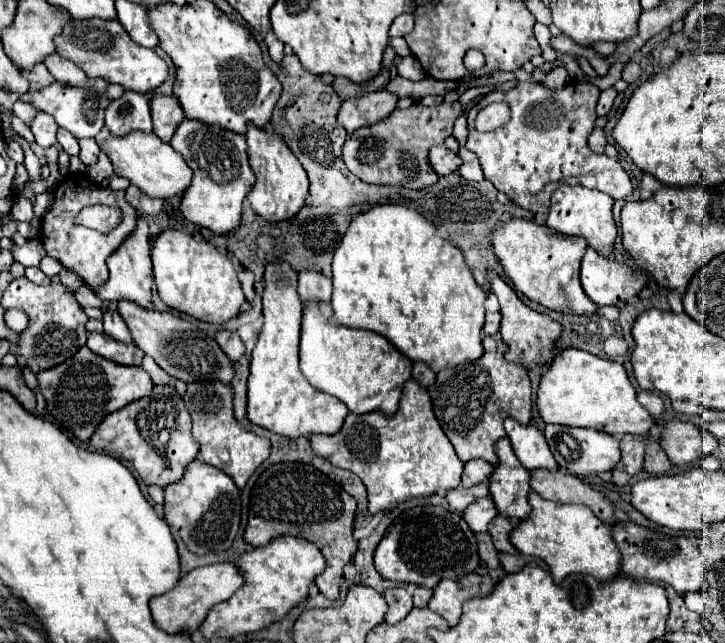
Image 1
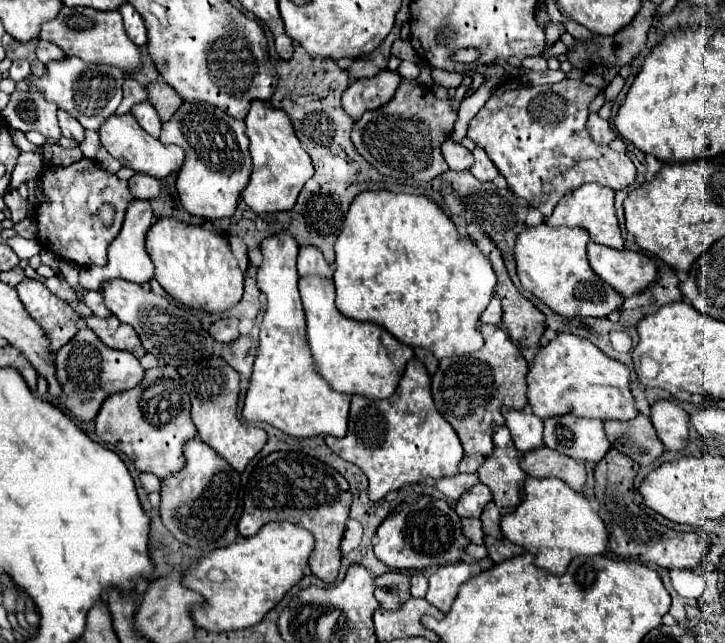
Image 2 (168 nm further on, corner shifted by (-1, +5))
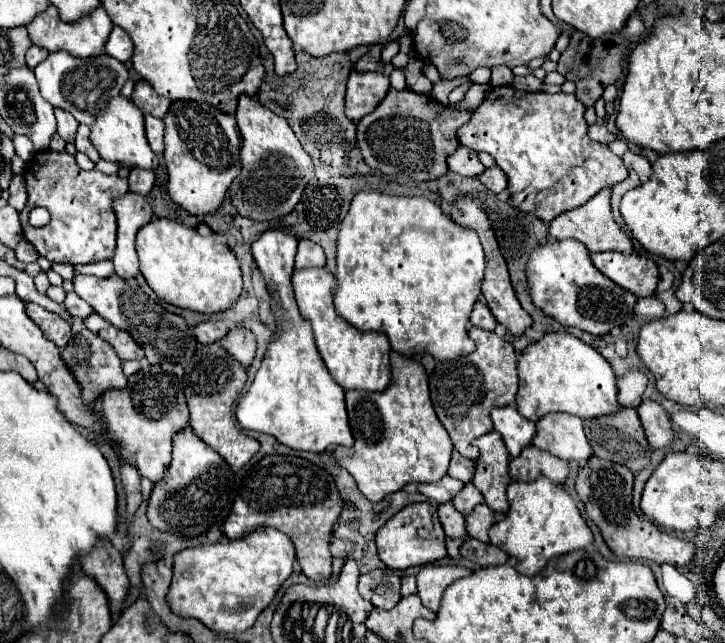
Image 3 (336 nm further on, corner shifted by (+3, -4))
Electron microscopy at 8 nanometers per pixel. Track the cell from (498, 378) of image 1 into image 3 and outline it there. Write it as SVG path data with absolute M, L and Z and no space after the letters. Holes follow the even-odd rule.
M471 326L469 336L475 340L477 348L475 352L457 358L457 360L445 360L437 362L431 378L429 378L429 388L431 388L431 400L433 408L437 412L437 418L449 432L453 446L457 452L465 458L477 460L479 450L471 446L475 438L481 434L487 434L493 430L493 422L489 412L497 406L513 406L515 396L517 396L517 356L513 346L497 336L495 332L487 332L481 328Z

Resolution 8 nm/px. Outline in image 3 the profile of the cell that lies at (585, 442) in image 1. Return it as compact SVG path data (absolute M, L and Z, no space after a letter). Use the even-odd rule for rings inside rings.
M547 414L537 420L533 446L547 450L563 460L587 462L593 450L583 432L583 422L573 414Z

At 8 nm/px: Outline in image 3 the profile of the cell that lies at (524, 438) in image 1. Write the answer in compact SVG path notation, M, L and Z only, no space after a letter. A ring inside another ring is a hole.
M501 406L491 410L491 420L495 430L503 436L509 454L515 458L525 446L531 444L535 436L535 424L517 412L517 408Z

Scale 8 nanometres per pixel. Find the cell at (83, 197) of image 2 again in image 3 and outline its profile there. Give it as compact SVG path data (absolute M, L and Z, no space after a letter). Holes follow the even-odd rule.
M43 150L37 152L23 172L27 186L27 204L19 214L25 240L29 240L39 256L49 262L69 262L69 264L95 264L101 260L111 260L115 250L117 220L113 212L113 198L127 192L127 178L117 174L103 174L99 170L81 170L71 154ZM43 206L51 214L51 222L43 228L31 228L27 216L33 208Z

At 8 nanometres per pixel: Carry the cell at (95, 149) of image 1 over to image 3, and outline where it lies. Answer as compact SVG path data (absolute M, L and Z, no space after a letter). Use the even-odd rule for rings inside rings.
M79 124L79 130L77 130L77 134L75 134L75 146L77 146L77 150L79 152L85 152L93 162L97 162L101 156L99 156L99 152L93 148L93 144L89 142L89 126L85 126L85 124Z

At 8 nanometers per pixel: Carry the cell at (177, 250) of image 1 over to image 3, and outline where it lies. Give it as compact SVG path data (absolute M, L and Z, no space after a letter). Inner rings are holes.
M155 216L137 232L137 254L141 274L151 290L173 306L215 314L231 308L241 294L239 262L217 236L201 236L195 228Z

